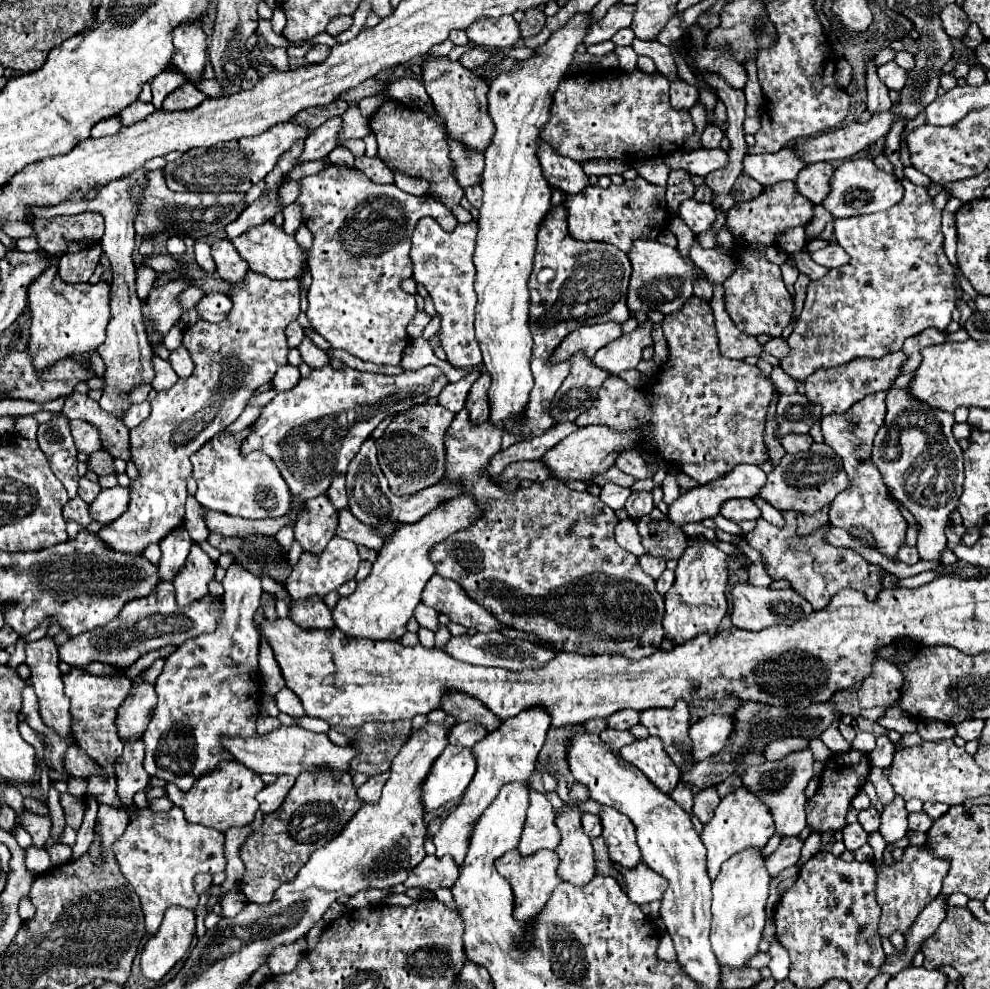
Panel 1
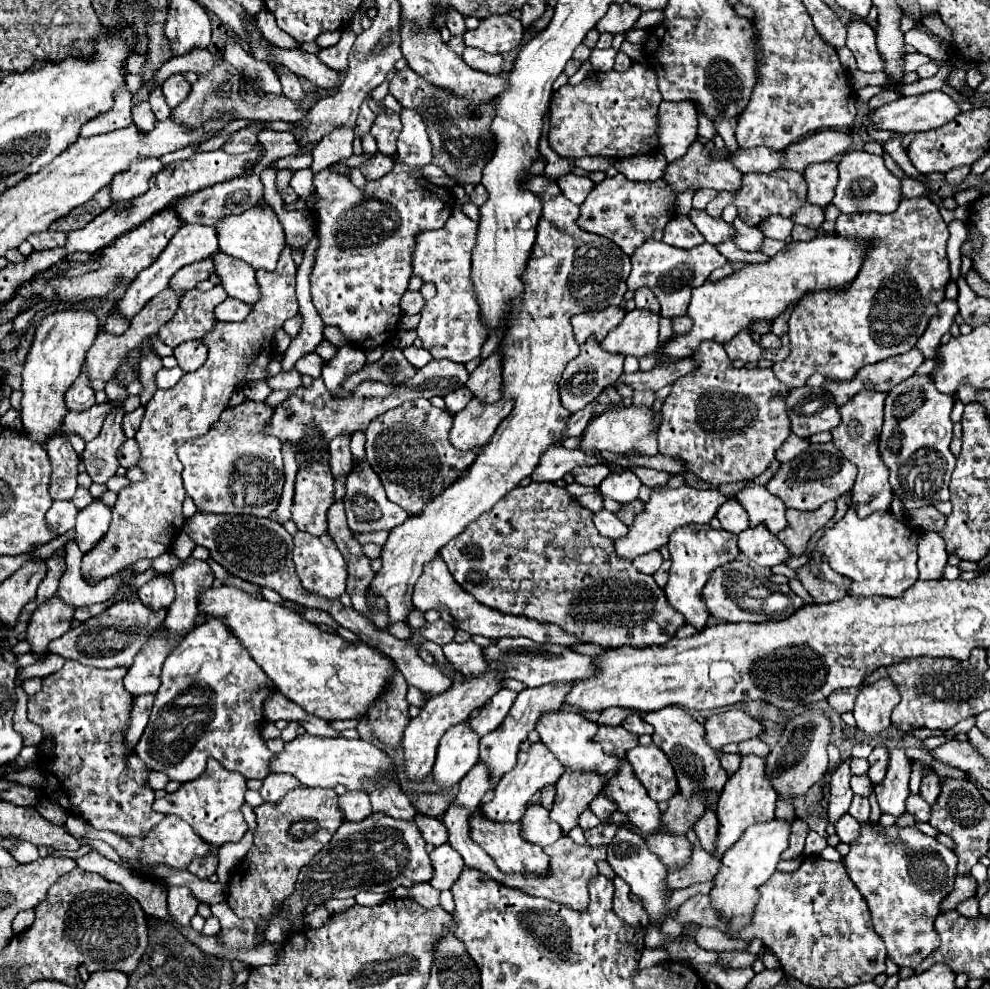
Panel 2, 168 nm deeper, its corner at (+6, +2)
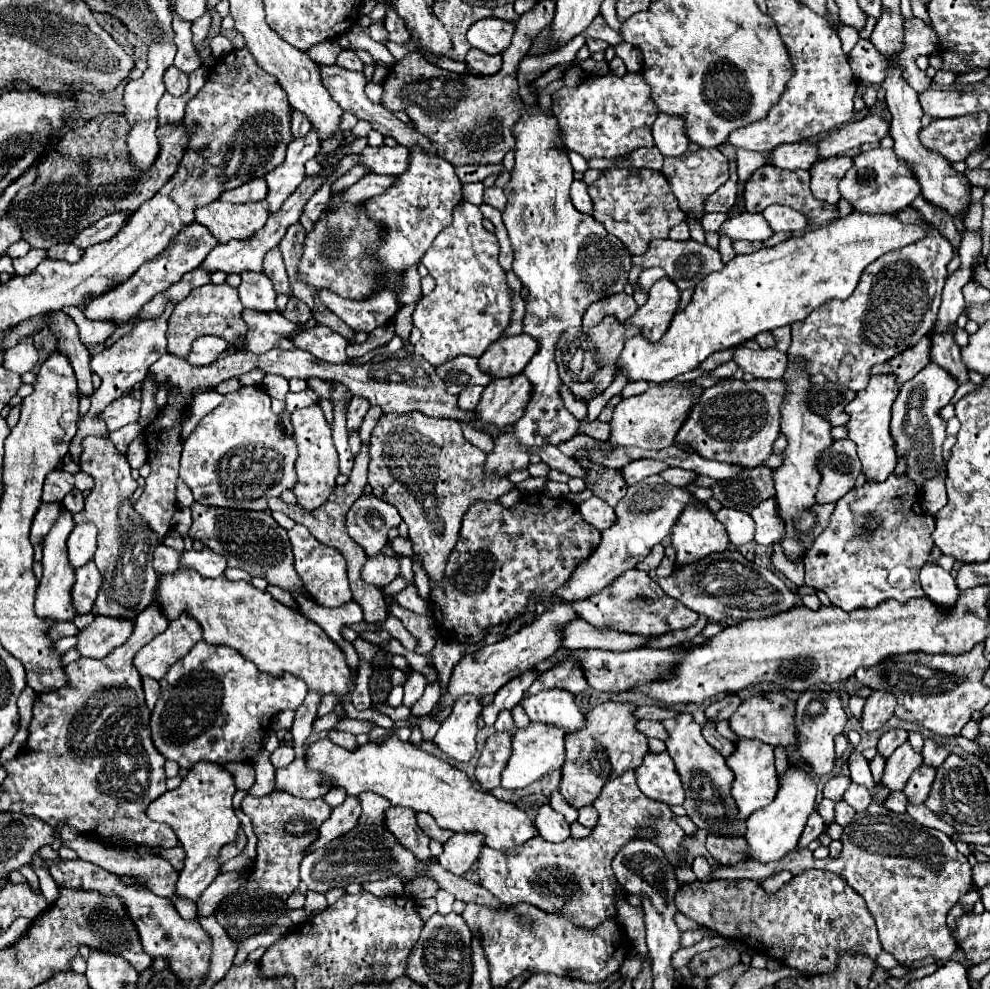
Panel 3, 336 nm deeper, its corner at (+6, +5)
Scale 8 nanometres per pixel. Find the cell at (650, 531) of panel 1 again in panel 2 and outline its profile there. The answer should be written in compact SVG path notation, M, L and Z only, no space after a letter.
M629 501L629 503L623 503L623 507L617 511L617 517L625 523L625 525L629 525L629 521L633 521L633 517L635 517L635 513L639 513L641 511L641 501Z

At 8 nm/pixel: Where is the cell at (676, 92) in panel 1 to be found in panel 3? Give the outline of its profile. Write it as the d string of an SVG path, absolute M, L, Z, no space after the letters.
M669 114L657 116L653 124L653 138L663 156L681 156L689 148L685 122L681 122L681 118L669 118Z

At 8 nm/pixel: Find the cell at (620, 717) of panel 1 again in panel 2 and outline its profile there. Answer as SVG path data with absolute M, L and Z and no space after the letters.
M629 717L629 721L625 721L623 727L635 735L645 735L645 733L653 735L653 727L649 723L645 723L641 717Z

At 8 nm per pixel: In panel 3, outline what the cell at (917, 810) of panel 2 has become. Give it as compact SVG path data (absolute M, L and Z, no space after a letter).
M919 766L919 768L911 774L911 778L909 778L909 782L907 782L905 790L903 790L903 794L905 794L907 800L909 800L909 804L919 806L919 804L925 802L925 798L929 796L933 778L935 778L935 770L929 768L929 766Z

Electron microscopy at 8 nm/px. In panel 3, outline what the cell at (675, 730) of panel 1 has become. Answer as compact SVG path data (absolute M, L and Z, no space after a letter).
M681 712L677 718L663 722L667 730L667 752L675 762L675 768L681 776L683 788L685 788L685 802L683 808L687 810L687 816L693 820L697 828L703 828L711 834L723 834L723 836L743 836L745 834L745 822L737 818L737 806L733 798L729 796L729 788L733 782L733 772L727 768L725 758L705 742L705 736L701 734L701 724L693 720L691 714Z

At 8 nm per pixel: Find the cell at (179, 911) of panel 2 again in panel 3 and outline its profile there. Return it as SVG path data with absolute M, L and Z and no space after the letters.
M197 762L193 770L183 778L179 788L167 790L163 796L151 802L147 808L147 816L155 822L165 822L177 834L181 846L187 852L185 868L179 872L179 880L175 884L175 896L197 902L201 892L213 882L219 872L217 856L219 848L233 842L237 838L237 830L241 822L231 806L233 794L237 792L233 776L215 762Z

